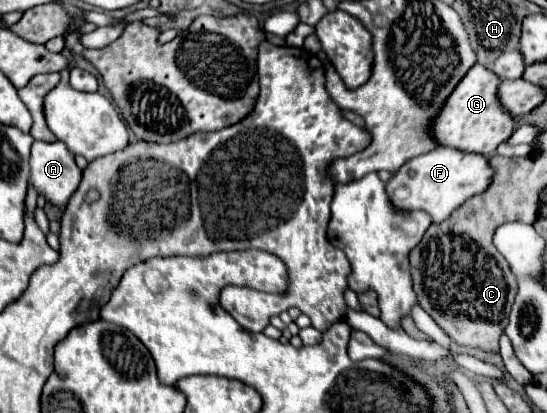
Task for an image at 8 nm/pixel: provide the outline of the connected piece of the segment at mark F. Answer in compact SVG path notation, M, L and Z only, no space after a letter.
M440 147L436 151L430 151L426 155L414 157L408 161L396 175L392 175L390 183L386 185L386 191L390 195L390 201L398 209L424 209L432 215L434 223L444 221L458 205L468 201L470 197L484 193L484 189L494 179L494 169L488 163L486 155L476 153L462 153L460 149L446 149Z

